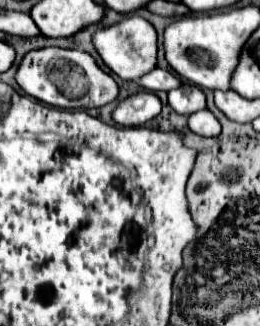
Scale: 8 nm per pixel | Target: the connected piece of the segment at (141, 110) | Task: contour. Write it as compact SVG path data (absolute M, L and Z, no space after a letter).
M140 91L120 101L118 107L112 111L112 119L124 127L138 127L154 119L160 113L160 109L162 109L162 103L154 93Z

